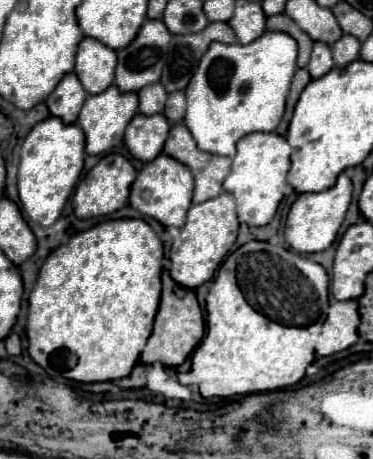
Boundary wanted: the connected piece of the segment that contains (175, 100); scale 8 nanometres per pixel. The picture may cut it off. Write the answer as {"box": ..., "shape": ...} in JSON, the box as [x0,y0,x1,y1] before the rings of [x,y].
{"box":[164,91,186,123],"shape":[[[176,91],[176,93],[168,95],[168,103],[166,103],[164,115],[172,123],[182,123],[184,115],[186,115],[186,97],[184,97],[182,91]]]}

